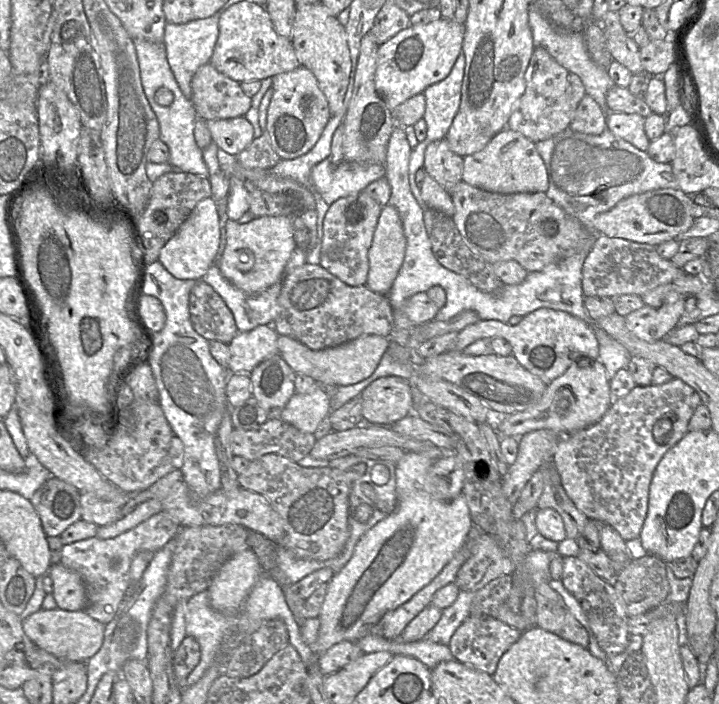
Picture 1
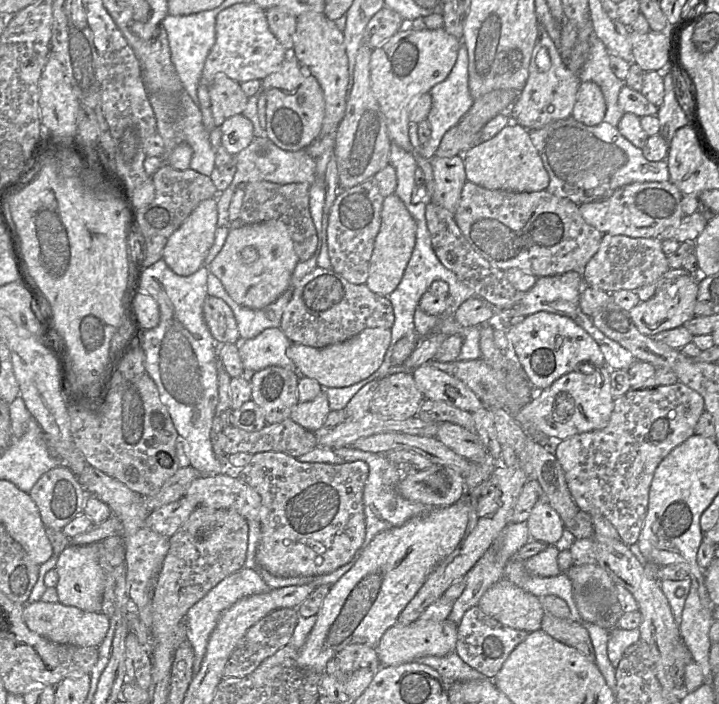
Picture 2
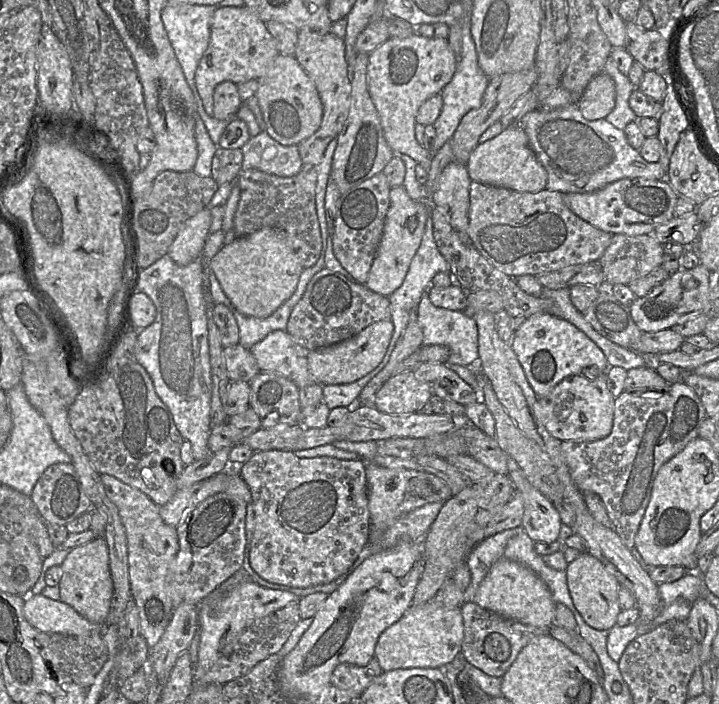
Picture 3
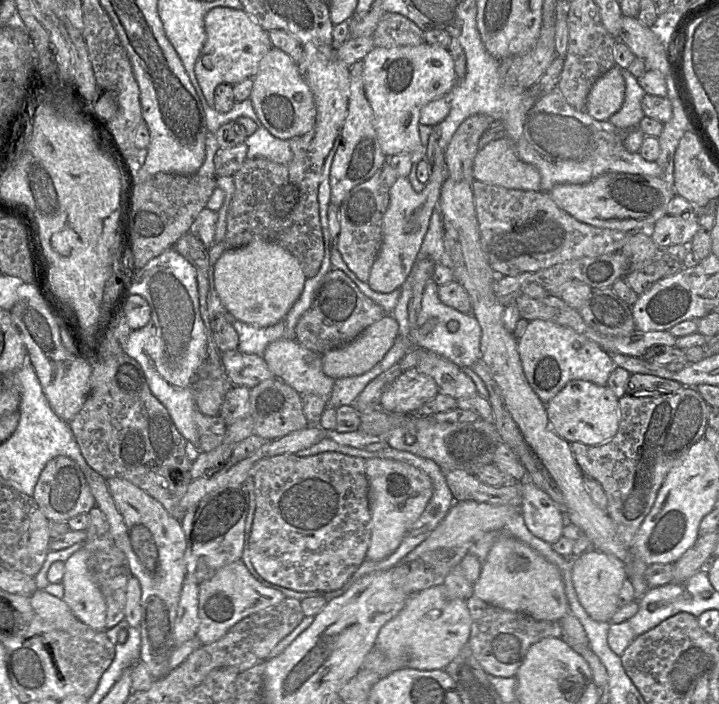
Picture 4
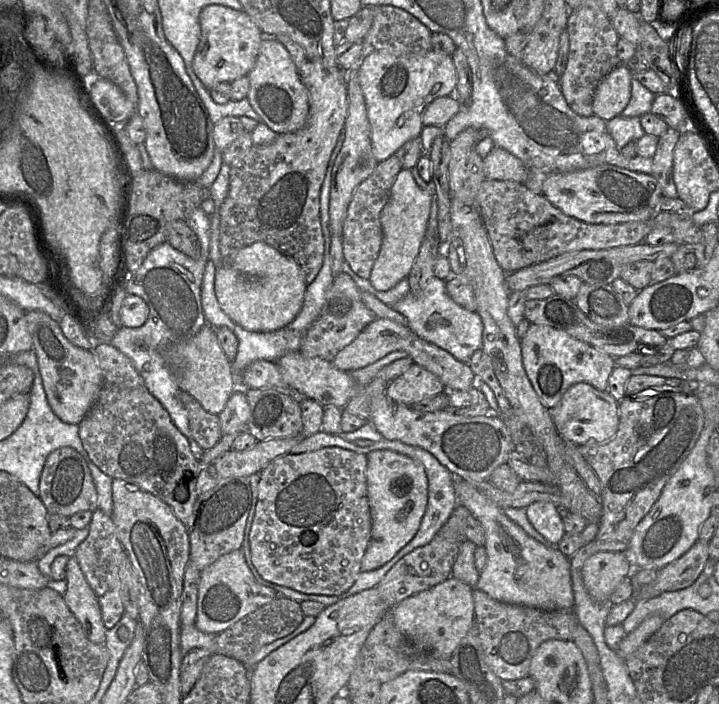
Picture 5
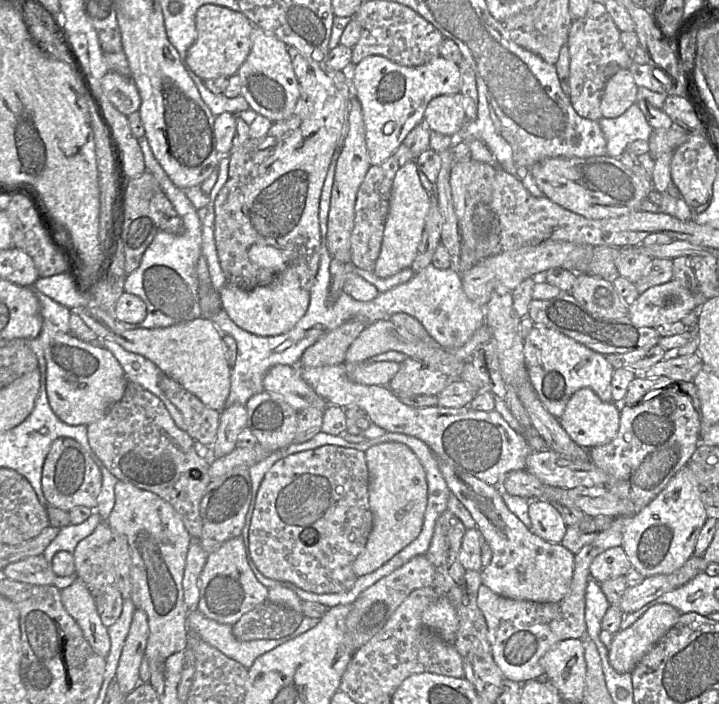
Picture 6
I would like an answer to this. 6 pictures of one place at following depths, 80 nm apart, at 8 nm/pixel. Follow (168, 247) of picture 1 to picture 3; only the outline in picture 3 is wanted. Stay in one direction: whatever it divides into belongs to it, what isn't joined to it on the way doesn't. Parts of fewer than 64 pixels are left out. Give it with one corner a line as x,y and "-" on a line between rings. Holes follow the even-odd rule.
205,207
191,217
179,231
167,254
179,266
187,266
202,255
210,234
211,213

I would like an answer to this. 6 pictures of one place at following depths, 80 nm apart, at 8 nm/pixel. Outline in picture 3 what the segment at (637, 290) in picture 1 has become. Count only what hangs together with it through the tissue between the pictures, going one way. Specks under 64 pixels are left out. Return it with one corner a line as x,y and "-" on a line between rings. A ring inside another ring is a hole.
653,234
612,235
611,243
599,259
606,286
629,285
661,266
664,251

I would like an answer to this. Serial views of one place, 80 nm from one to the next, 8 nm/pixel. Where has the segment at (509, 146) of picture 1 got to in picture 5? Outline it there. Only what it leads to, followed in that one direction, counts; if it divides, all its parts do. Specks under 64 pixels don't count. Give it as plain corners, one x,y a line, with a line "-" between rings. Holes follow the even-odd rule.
496,146
483,158
483,171
488,180
510,180
524,184
528,177
528,170
520,159

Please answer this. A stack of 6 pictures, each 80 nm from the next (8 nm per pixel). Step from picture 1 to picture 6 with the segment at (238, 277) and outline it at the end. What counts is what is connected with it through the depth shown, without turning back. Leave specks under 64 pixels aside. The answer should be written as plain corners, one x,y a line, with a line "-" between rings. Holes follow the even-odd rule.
255,244
248,256
258,266
275,272
275,280
266,286
244,290
226,283
218,292
222,307
241,329
257,336
277,336
290,331
305,315
309,306
309,292
303,289
293,270
288,268
279,250
272,246

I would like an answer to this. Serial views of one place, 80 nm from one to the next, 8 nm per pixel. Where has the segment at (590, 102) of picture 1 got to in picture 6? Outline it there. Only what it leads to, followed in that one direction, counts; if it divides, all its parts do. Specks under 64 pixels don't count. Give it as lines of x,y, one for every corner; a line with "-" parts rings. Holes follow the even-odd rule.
629,68
616,72
606,83
601,97
602,118
617,118
636,102
638,85

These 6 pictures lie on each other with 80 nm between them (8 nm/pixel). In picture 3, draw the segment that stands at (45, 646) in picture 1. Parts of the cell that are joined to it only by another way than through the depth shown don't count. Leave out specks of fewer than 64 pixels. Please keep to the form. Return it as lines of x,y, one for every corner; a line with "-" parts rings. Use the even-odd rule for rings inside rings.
42,593
26,596
23,614
34,628
47,633
84,635
92,630
103,633
106,626
89,622
70,605
47,598

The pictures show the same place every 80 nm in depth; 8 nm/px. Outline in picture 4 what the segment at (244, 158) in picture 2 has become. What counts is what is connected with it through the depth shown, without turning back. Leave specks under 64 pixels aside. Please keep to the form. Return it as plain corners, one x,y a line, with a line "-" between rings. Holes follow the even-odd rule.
264,126
244,141
247,145
247,158
265,158
279,164
288,164
293,154
288,140
274,137

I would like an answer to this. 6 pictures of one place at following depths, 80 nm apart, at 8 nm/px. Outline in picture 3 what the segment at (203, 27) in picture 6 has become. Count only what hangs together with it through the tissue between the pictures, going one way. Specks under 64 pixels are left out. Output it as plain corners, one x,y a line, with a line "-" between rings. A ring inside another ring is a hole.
226,6
215,11
210,25
210,43
200,59
195,83
204,109
213,115
213,93
215,87
224,81
245,83
263,76
279,54
276,42
268,32
266,23
249,7

